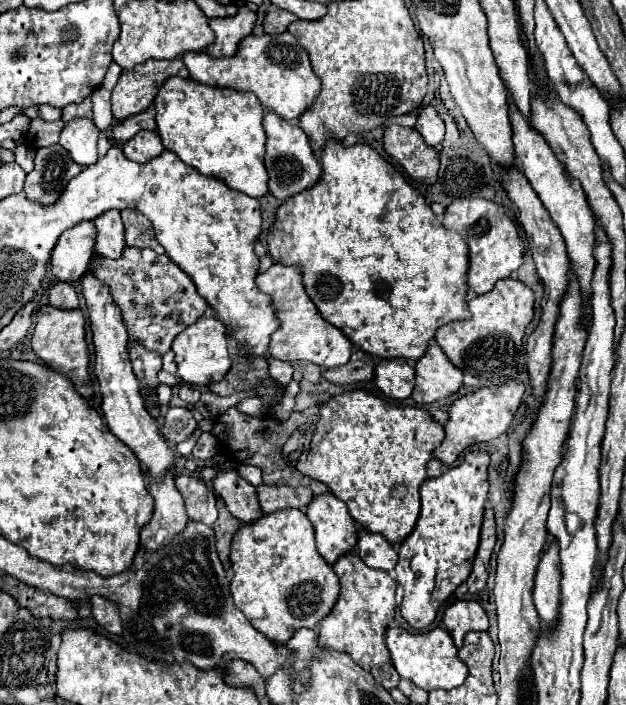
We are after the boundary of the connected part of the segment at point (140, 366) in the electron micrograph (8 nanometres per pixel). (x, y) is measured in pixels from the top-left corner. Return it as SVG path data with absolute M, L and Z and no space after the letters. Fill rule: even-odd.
M130 340L128 342L128 350L130 350L130 360L132 360L132 366L134 366L134 374L140 382L144 382L146 386L150 388L156 388L158 386L158 378L156 374L160 372L162 364L160 364L160 354L156 352L148 352L144 350L138 342Z

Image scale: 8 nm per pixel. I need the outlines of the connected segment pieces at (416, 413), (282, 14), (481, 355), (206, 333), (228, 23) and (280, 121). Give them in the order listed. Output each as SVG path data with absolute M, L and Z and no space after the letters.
M352 390L330 398L320 404L320 420L312 434L306 462L298 462L296 468L328 484L330 492L346 502L350 516L368 528L382 534L390 544L400 544L410 530L414 530L420 514L420 484L426 480L426 462L432 458L432 450L444 440L444 428L420 406L400 406L382 400L366 390Z
M270 4L268 10L266 10L262 26L264 26L266 34L280 34L280 32L286 32L286 26L294 20L298 20L298 18L292 12L286 12L286 10L276 8L274 4Z
M502 278L488 294L472 298L468 310L468 320L450 322L438 328L434 340L456 368L480 378L486 386L514 380L518 376L522 338L534 316L534 292L520 280Z
M200 316L190 328L182 330L172 344L172 350L176 354L176 364L178 364L178 376L184 384L190 386L206 386L210 382L222 380L222 376L230 370L230 352L228 352L228 336L226 336L226 326L216 318L216 316Z
M240 6L234 16L210 20L210 28L216 36L214 44L206 48L206 54L210 56L232 56L238 48L238 42L252 32L256 14L248 6Z
M266 112L264 116L264 130L266 130L266 170L268 170L268 188L270 192L278 198L278 200L286 200L306 188L310 188L318 178L320 178L320 164L316 162L310 144L308 144L308 136L302 132L300 126L296 126L294 122L286 122L284 118L280 118L274 112Z

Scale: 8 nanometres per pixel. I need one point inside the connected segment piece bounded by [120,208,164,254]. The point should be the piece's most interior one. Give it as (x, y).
(139, 233)

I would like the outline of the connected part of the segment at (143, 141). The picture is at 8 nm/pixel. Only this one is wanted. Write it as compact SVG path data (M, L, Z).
M142 130L142 132L138 132L138 136L130 138L126 144L122 144L122 150L124 150L126 158L130 158L134 162L146 162L146 160L158 156L164 150L164 146L156 132Z

